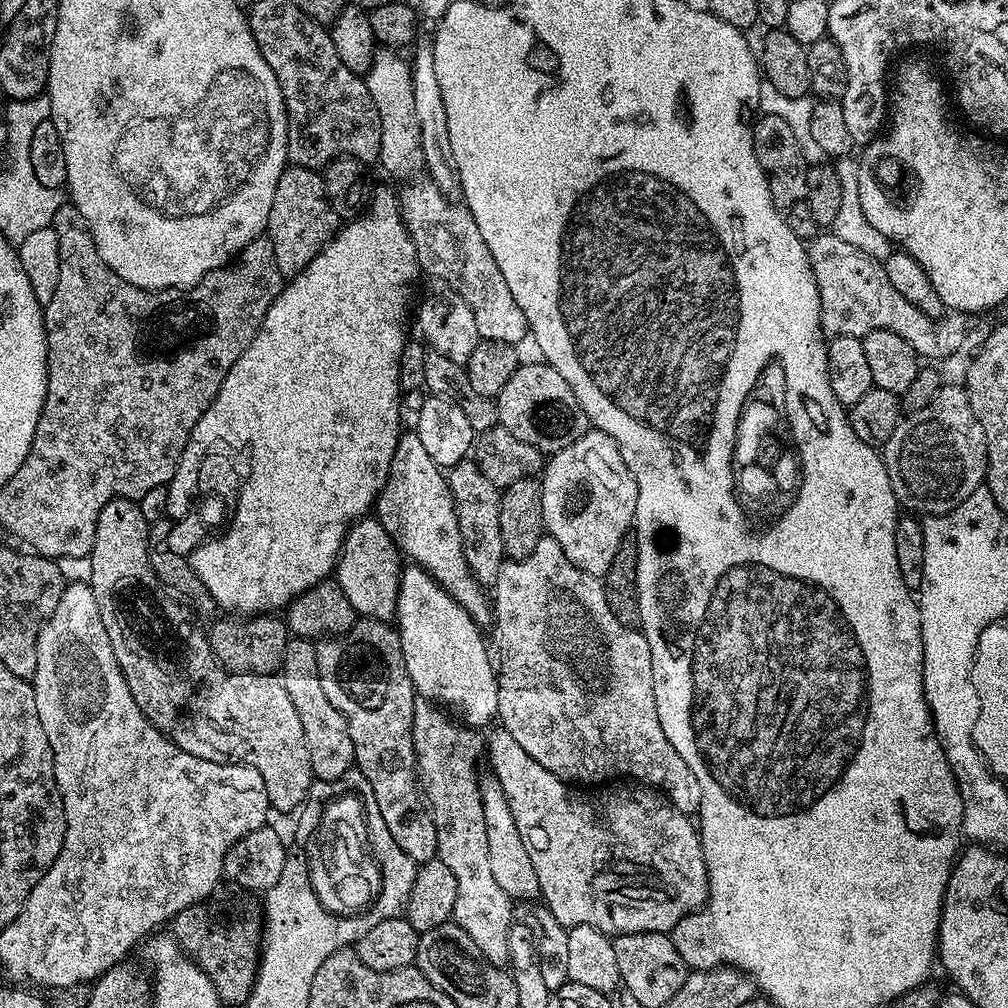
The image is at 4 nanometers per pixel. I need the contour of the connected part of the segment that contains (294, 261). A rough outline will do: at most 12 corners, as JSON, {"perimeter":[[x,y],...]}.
{"perimeter":[[285,167],[266,235],[298,275],[338,231],[317,169]]}

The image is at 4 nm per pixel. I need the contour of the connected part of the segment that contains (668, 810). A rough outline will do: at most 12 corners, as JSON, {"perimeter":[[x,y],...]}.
{"perimeter":[[486,754],[564,928],[671,933],[708,900],[660,789]]}

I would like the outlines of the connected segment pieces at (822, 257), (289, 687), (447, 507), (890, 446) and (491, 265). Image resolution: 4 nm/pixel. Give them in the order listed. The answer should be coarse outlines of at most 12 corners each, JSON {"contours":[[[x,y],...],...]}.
{"contours":[[[831,234],[806,247],[829,337],[890,330],[928,362],[954,355],[963,315],[933,318],[883,263]],[[289,639],[282,679],[317,780],[356,763],[348,720],[322,690],[316,644]],[[401,431],[375,519],[481,626],[448,477]],[[948,383],[883,444],[897,501],[943,516],[985,483],[986,428]],[[428,178],[399,189],[421,273],[470,306],[481,340],[528,319],[463,203]]]}

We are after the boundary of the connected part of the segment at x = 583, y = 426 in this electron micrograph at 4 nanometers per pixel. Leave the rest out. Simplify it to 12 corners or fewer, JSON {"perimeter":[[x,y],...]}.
{"perimeter":[[521,364],[494,399],[499,427],[551,454],[590,431],[566,378]]}

